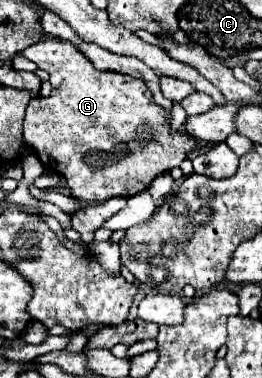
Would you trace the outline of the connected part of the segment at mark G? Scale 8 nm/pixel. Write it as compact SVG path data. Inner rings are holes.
M46 36L20 54L36 62L40 70L46 70L52 84L50 96L36 96L26 108L24 142L46 168L66 178L74 198L82 202L100 202L114 196L134 196L144 192L158 174L180 166L186 154L196 148L196 138L186 132L170 130L164 108L154 102L142 80L112 70L98 70L70 40Z

